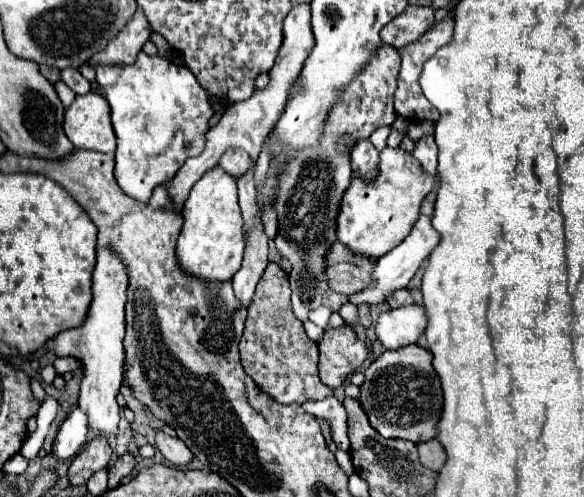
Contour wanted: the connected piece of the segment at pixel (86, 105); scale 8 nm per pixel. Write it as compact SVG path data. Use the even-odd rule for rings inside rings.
M89 92L73 100L73 104L65 110L63 130L75 148L97 150L105 154L115 152L109 104L97 92Z

